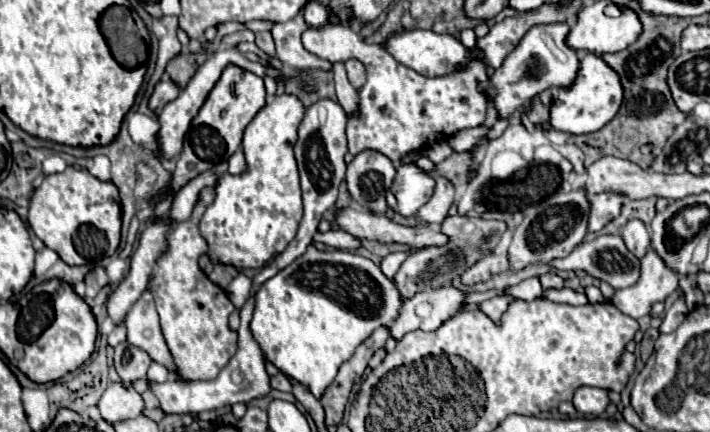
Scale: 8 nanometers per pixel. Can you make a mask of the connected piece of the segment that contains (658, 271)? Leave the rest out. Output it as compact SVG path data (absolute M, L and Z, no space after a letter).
M652 252L640 260L640 278L634 286L616 290L612 304L632 318L642 318L650 314L656 302L664 302L678 288L678 276Z

